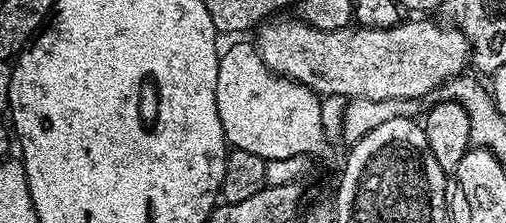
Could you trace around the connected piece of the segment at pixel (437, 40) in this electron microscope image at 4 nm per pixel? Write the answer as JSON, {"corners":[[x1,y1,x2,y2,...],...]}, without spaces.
{"corners":[[298,21,294,23,278,23,275,27,266,27,262,31,262,43,260,42,260,52,263,60,267,66,279,73,285,73,294,80,301,80,305,84,313,85,319,92,331,91,334,95,350,95,346,97,359,97,361,99,400,99,409,101,409,99,416,99,420,95,426,95,433,89,437,83,443,84,451,77,458,77,463,74,466,63,468,67,468,60,471,58,472,52,470,49,470,42,461,37,455,39,446,39,447,28,445,26,437,27,434,23,406,23,406,21,399,22,398,26,389,31,377,31,375,27,358,27,353,26,344,28,343,31,317,31,313,27,308,27]]}

